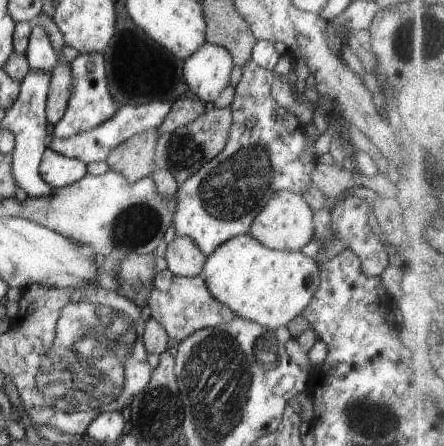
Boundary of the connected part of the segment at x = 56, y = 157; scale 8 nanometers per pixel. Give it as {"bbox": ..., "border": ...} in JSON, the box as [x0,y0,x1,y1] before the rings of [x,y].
{"bbox":[39,149,87,189],"border":[[[46,149],[39,166],[42,180],[53,189],[78,182],[87,175],[87,164],[84,161],[68,158],[53,150]]]}

